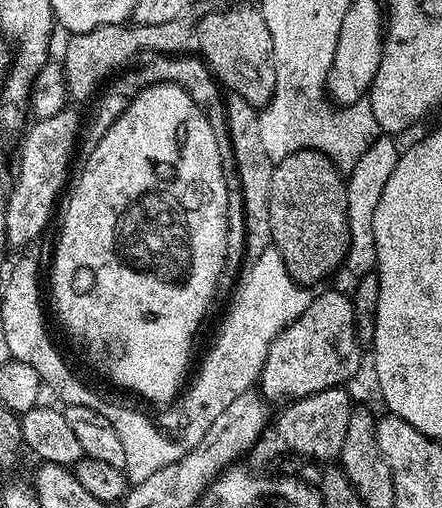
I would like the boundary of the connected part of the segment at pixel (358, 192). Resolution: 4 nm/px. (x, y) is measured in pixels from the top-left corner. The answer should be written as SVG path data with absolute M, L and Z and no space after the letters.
M380 135L370 143L365 154L346 177L346 215L348 216L348 253L344 257L344 265L353 273L353 278L365 277L376 268L376 244L374 243L374 211L378 207L378 199L382 199L382 190L390 179L390 174L398 163L402 152L391 136Z

